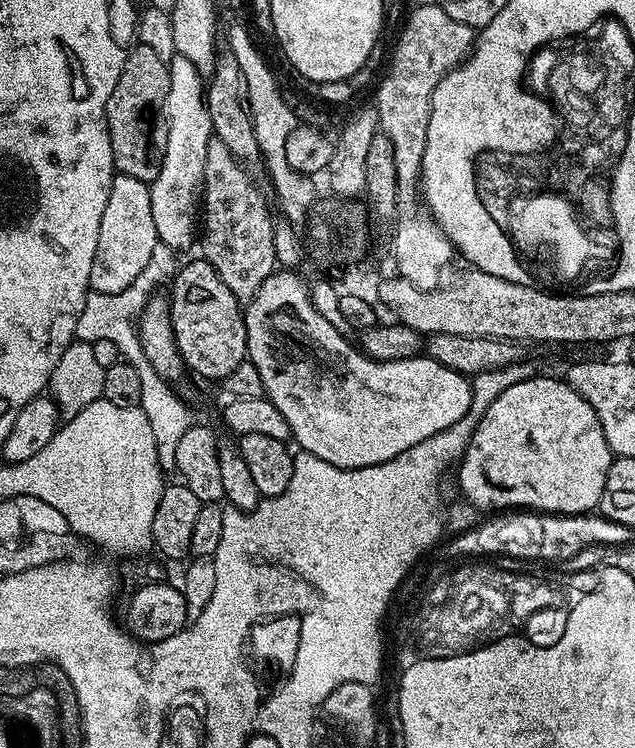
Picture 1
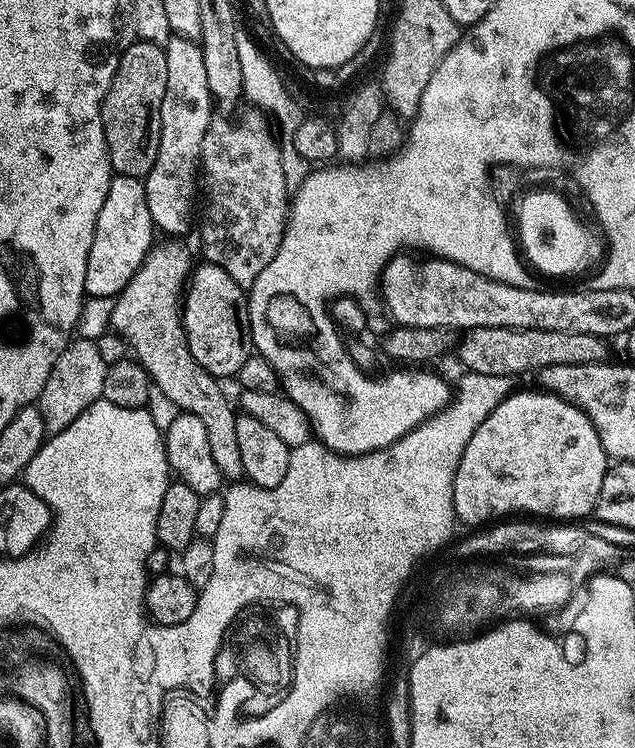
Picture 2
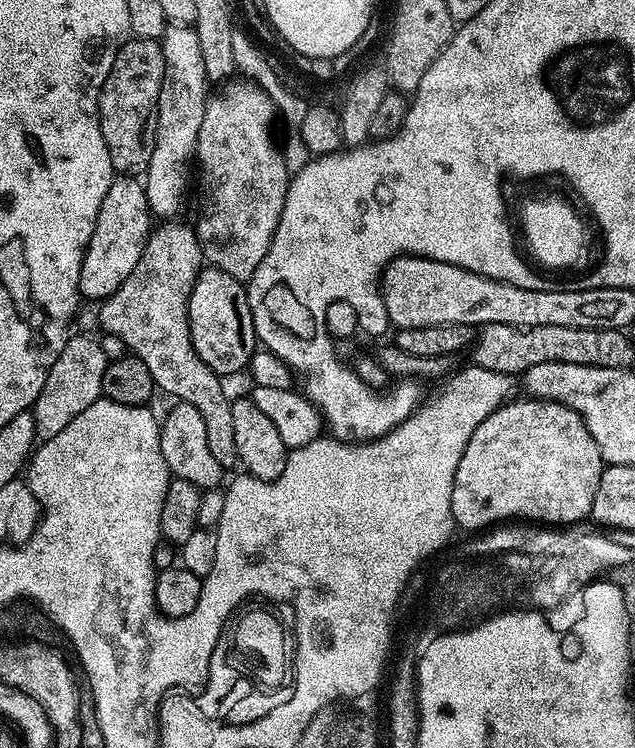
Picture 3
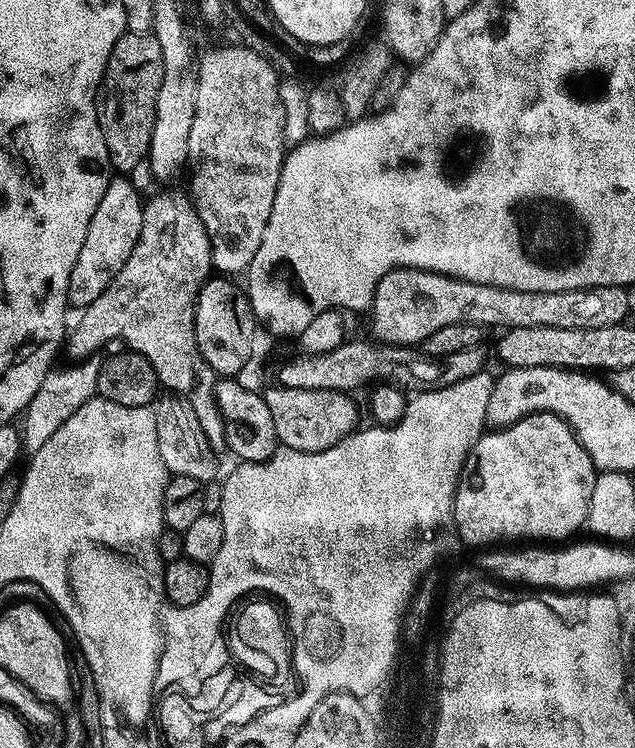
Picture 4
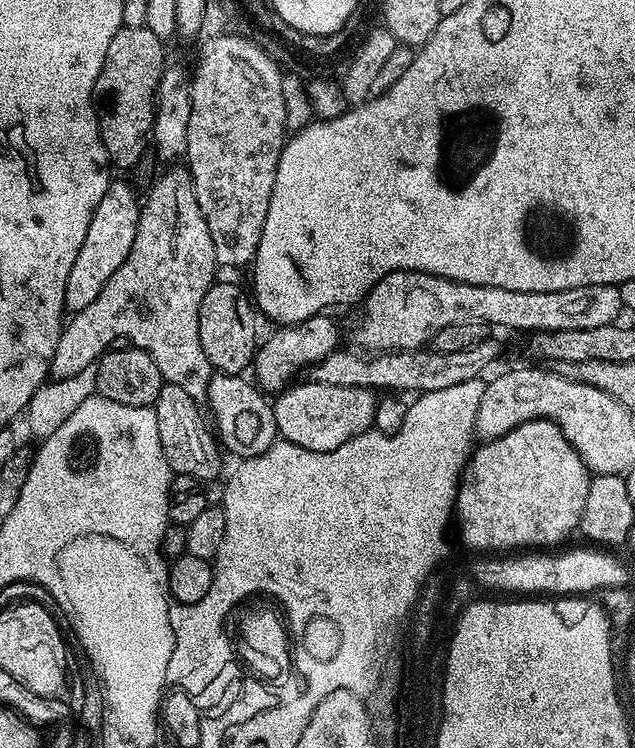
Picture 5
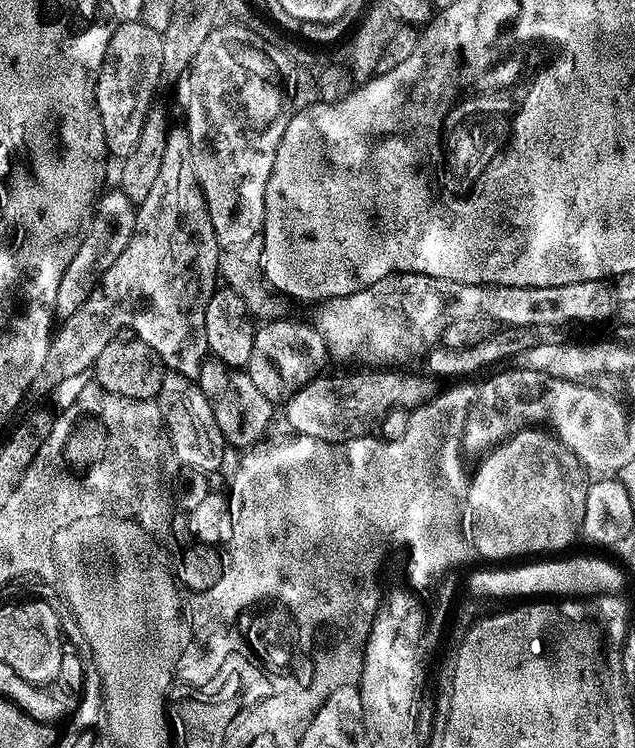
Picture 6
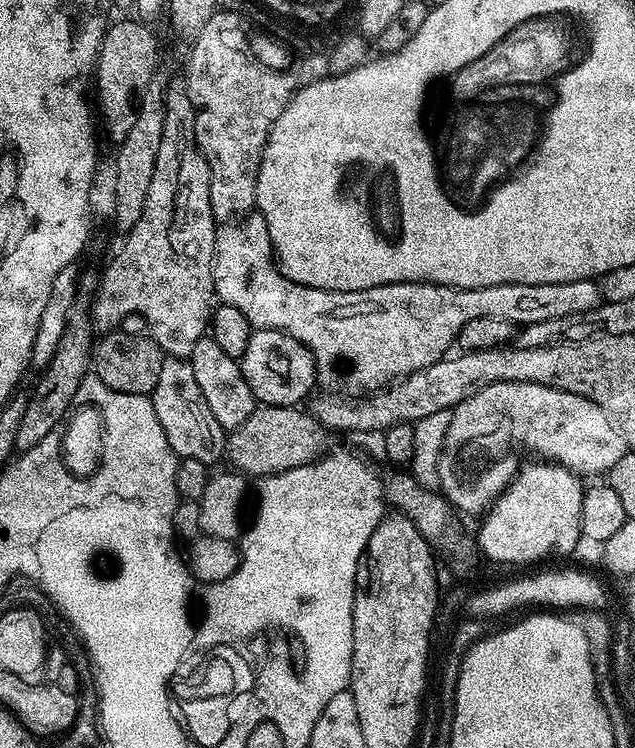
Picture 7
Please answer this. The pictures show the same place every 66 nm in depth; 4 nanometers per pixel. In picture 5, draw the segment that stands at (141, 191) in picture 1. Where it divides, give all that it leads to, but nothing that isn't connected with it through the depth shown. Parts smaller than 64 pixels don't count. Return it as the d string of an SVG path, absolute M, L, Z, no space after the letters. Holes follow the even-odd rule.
M116 183L109 187L102 202L98 202L94 218L90 218L90 230L86 230L86 242L82 242L82 250L78 250L78 258L74 258L74 266L70 266L70 274L66 278L64 306L69 313L86 310L86 306L102 294L102 286L106 286L114 270L126 262L134 246L141 207L141 201L136 201L135 194L126 185Z

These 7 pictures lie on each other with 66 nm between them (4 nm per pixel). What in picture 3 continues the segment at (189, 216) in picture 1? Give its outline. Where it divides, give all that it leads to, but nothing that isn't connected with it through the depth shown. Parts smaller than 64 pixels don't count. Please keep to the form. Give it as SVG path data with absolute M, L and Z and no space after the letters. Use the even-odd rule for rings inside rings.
M169 23L160 37L160 49L164 55L164 85L158 94L158 134L154 146L154 158L142 183L146 189L148 211L153 217L172 218L184 204L188 192L188 175L194 172L198 130L202 130L202 114L210 99L210 81L202 62L202 46L198 46L195 27Z

